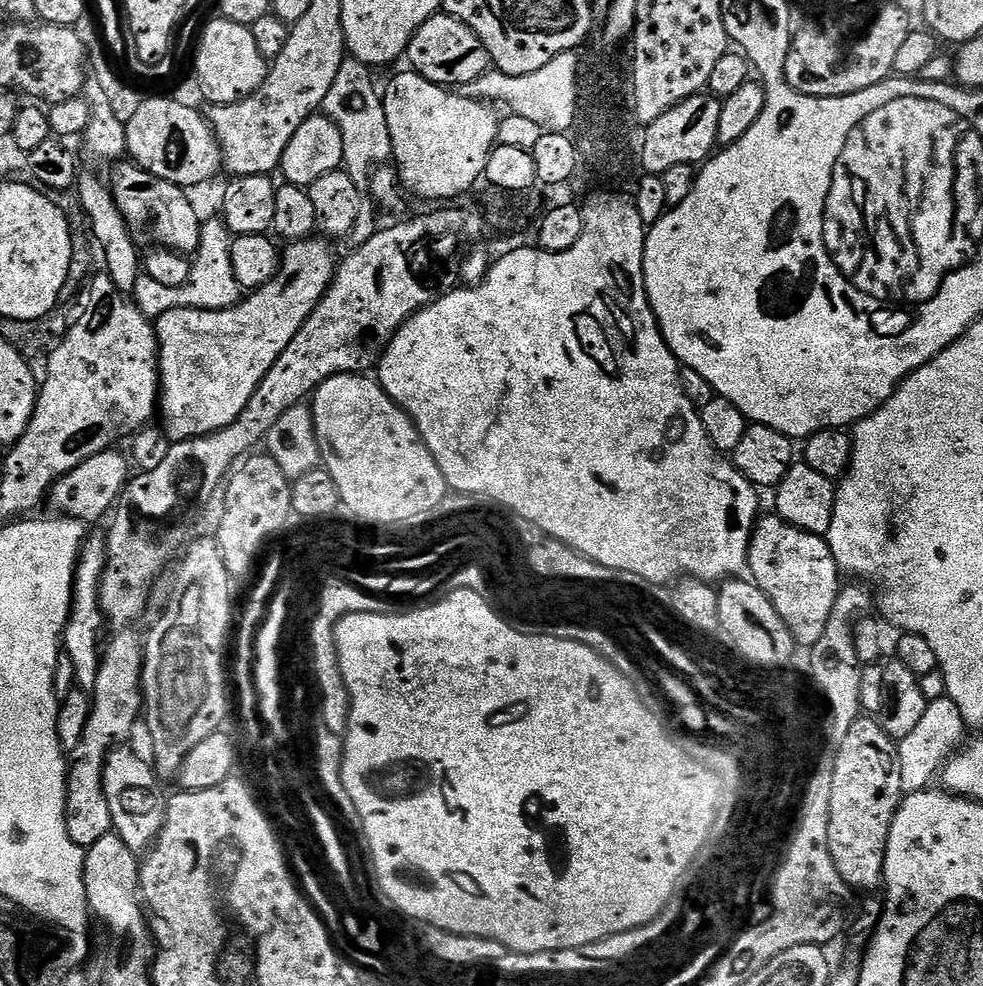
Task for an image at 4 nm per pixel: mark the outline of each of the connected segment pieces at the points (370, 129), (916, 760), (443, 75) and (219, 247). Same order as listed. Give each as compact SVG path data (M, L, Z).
M353 56L345 57L338 75L323 99L323 113L339 126L343 142L343 169L350 174L358 192L367 195L371 191L371 173L391 159L392 139L386 122L383 97L375 88L369 65Z
M945 696L942 699L929 701L917 728L897 743L902 788L905 795L923 792L931 785L929 783L934 774L937 775L963 745L966 738L964 732L966 733L964 719L952 699Z
M441 10L431 16L410 38L406 60L409 60L411 71L417 72L422 78L441 86L457 86L478 79L490 68L488 51L482 46L482 38L466 26L458 18Z
M215 218L203 221L201 234L206 239L191 257L192 269L186 282L182 282L182 286L162 286L162 282L154 282L154 278L146 274L138 276L137 284L131 295L136 301L138 310L142 310L142 314L155 318L166 314L166 310L178 310L179 308L215 312L239 303L242 289L234 276L231 232L225 226L223 219Z

